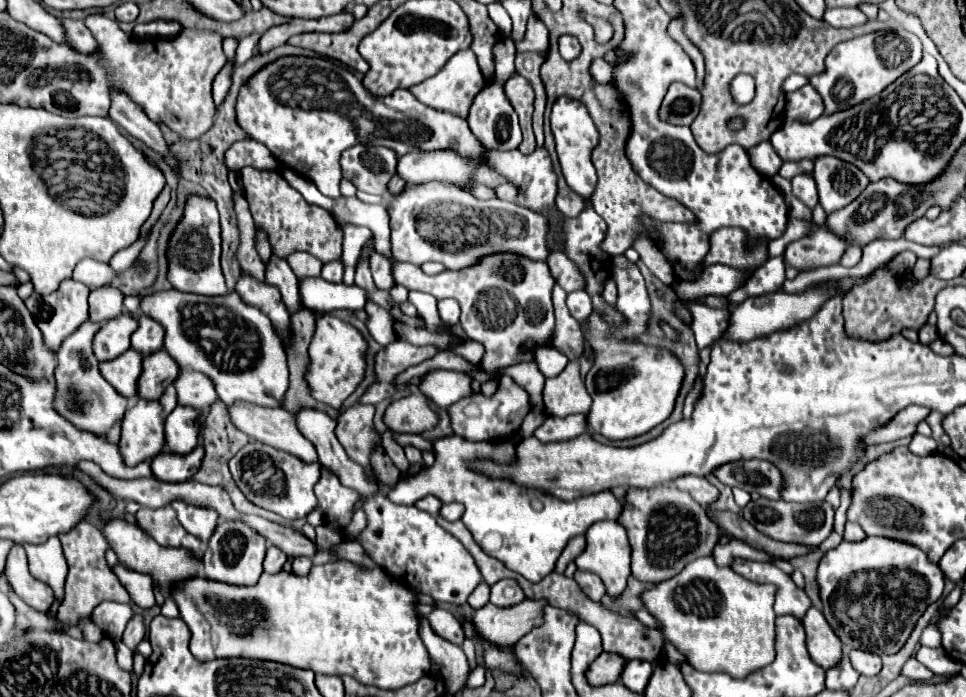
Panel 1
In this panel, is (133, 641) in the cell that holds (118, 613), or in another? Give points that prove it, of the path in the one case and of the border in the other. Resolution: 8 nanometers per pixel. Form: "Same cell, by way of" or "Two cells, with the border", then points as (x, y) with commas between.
Two cells, with the border (121, 641), (124, 630), (127, 628), (128, 622), (130, 622), (130, 620), (133, 620), (136, 611)

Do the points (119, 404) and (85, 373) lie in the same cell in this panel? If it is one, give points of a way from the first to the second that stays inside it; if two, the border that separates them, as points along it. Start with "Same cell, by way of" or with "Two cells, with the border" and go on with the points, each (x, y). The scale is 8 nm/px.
Same cell, by way of (100, 391)

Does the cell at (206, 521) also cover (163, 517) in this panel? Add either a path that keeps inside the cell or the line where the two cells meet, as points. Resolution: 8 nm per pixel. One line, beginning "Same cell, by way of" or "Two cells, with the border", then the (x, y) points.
Two cells, with the border (171, 506), (176, 511), (180, 524), (205, 545)

